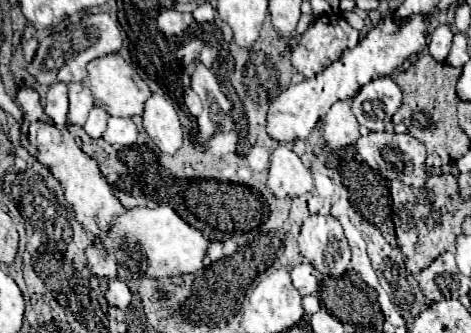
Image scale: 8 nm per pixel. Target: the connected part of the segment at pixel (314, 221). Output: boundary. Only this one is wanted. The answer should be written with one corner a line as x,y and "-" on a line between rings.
309,216
299,234
299,250
323,276
339,278
349,268
349,244
333,216

